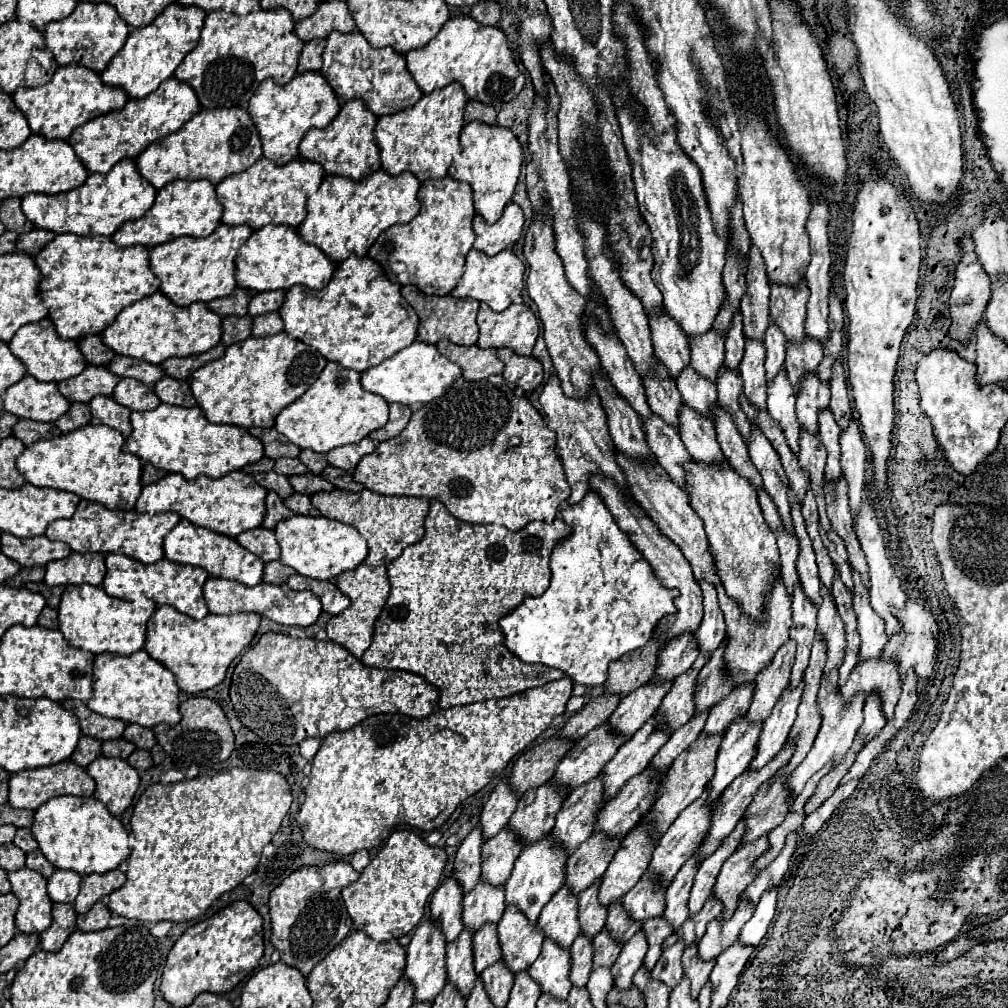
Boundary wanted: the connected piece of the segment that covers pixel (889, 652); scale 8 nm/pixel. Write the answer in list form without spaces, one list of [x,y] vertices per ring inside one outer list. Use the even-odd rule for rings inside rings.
[[[908,601],[904,611],[896,611],[896,617],[900,617],[902,625],[904,625],[904,633],[896,635],[888,641],[886,649],[884,649],[884,659],[892,661],[898,665],[898,673],[900,673],[900,681],[906,681],[906,673],[908,669],[914,669],[916,677],[920,681],[926,681],[934,667],[936,667],[936,641],[934,641],[934,631],[936,631],[936,621],[932,619],[932,615],[928,613],[926,607]]]

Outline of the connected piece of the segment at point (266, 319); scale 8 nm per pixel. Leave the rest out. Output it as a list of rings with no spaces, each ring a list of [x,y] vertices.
[[[272,311],[272,313],[264,313],[264,315],[254,317],[252,335],[266,337],[266,335],[276,335],[276,333],[280,333],[282,329],[284,329],[284,321],[282,321],[280,313]]]

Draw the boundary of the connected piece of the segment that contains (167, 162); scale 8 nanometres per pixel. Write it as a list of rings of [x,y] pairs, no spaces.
[[[214,107],[202,109],[184,125],[184,129],[154,141],[144,153],[138,155],[136,165],[156,189],[162,189],[166,183],[176,179],[210,179],[218,185],[228,175],[240,173],[254,165],[260,157],[262,141],[248,109]]]

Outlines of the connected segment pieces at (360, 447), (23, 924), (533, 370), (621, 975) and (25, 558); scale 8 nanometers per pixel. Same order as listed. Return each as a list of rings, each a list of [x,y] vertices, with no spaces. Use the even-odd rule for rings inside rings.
[[[364,437],[364,439],[362,439],[360,443],[356,443],[356,445],[344,445],[344,447],[336,447],[336,449],[332,449],[332,451],[328,451],[326,457],[328,457],[328,463],[330,463],[330,465],[352,473],[352,471],[356,469],[358,461],[360,461],[364,455],[372,453],[372,451],[374,451],[374,441],[372,441],[370,437]]]
[[[28,867],[8,873],[12,893],[20,899],[16,925],[22,933],[42,933],[52,923],[52,901],[46,891],[46,879]]]
[[[508,347],[498,349],[498,357],[506,363],[504,367],[504,379],[514,383],[516,387],[520,387],[524,393],[534,391],[538,385],[542,385],[544,381],[544,369],[542,363],[538,359],[534,359],[532,355],[524,357],[514,353]]]
[[[638,931],[620,951],[620,957],[616,963],[610,967],[612,977],[614,977],[614,987],[620,991],[626,991],[632,987],[632,977],[634,973],[642,967],[642,959],[646,955],[648,943],[642,931]]]
[[[2,533],[2,553],[18,561],[22,567],[38,567],[38,565],[46,565],[48,561],[68,557],[72,549],[64,543],[48,541],[46,535],[20,539],[10,533]]]

